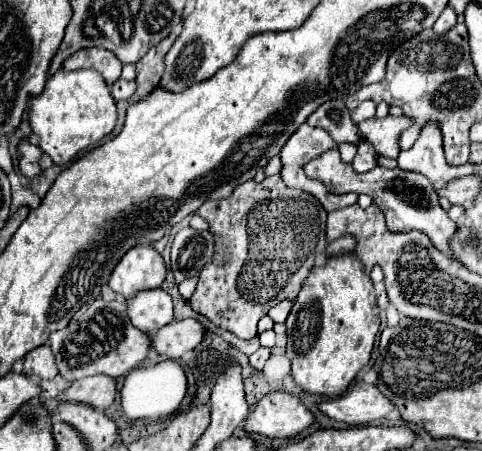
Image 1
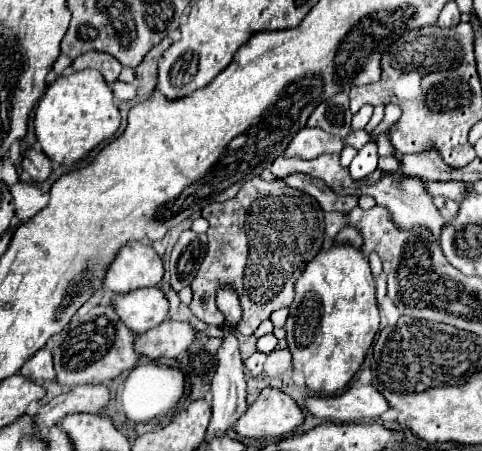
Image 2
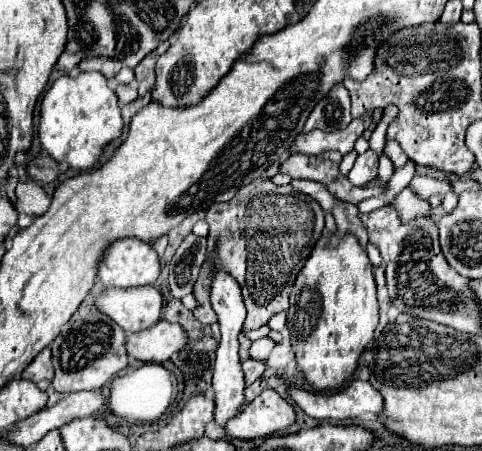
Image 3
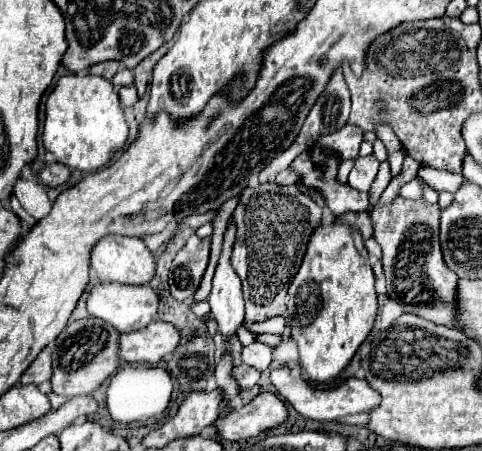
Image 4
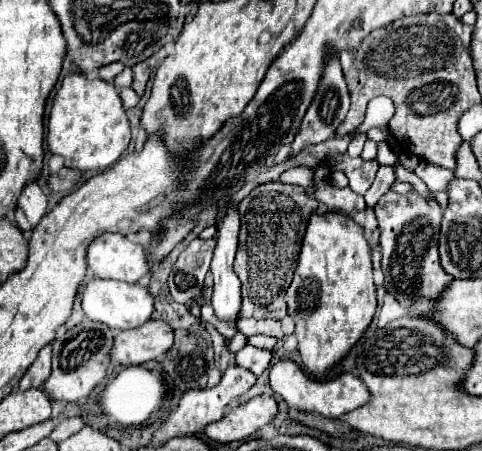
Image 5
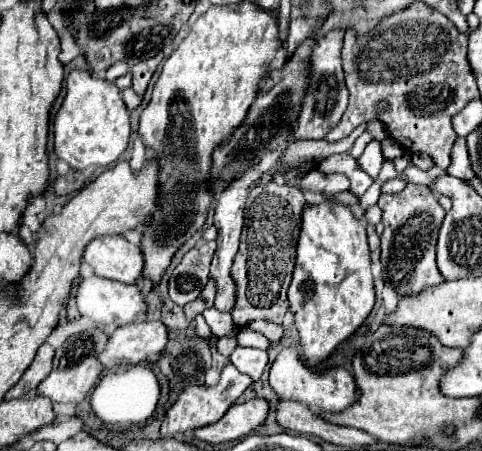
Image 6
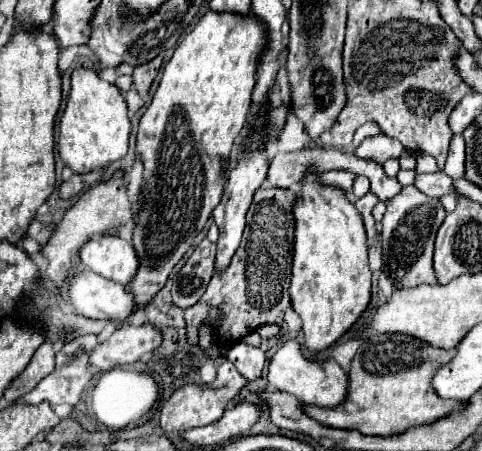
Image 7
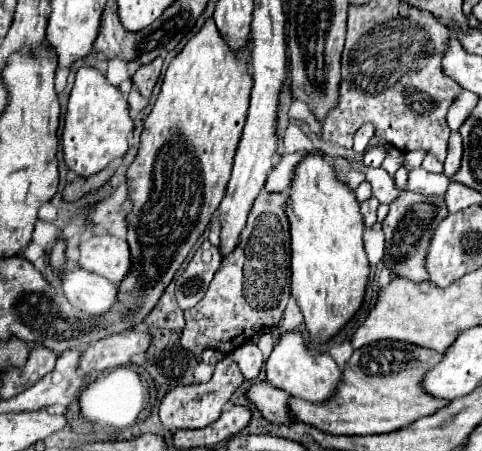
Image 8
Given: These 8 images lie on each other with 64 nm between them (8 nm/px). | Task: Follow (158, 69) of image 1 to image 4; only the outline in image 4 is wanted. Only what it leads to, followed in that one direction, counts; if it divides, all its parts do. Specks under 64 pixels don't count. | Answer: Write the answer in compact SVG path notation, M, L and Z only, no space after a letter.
M166 44L160 46L156 52L152 52L152 56L148 56L146 60L142 60L142 62L134 68L134 80L136 80L138 96L144 96L146 86L148 86L148 82L150 82L150 78L152 78L152 68L154 68L154 64L158 62L158 58L162 58L162 56L166 54L166 50L168 50Z

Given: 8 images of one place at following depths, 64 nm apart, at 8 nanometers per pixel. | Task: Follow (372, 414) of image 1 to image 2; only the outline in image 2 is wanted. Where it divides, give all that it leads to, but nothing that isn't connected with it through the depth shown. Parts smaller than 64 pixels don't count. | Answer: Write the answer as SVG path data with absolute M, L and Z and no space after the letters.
M354 382L346 392L338 396L308 398L306 406L314 416L338 422L378 418L390 408L386 398L374 386L362 382Z

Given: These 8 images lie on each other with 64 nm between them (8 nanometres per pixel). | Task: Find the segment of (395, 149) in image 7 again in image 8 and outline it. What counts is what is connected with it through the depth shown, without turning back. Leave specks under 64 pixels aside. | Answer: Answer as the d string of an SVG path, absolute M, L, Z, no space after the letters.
M376 144L376 146L366 148L366 150L364 150L364 154L362 154L362 162L364 162L366 166L380 166L380 164L382 164L382 160L386 158L386 154L388 154L388 148L390 148L390 146L392 146L392 144L386 144L386 146Z

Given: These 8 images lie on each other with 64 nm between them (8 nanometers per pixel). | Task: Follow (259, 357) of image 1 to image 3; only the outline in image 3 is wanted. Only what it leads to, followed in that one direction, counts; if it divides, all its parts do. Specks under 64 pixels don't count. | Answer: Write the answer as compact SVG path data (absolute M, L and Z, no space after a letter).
M248 358L248 360L242 362L242 368L244 368L244 372L246 372L246 374L244 374L244 376L246 376L246 382L252 384L254 380L258 380L258 378L262 376L266 364L260 364L260 360L252 360L252 358Z

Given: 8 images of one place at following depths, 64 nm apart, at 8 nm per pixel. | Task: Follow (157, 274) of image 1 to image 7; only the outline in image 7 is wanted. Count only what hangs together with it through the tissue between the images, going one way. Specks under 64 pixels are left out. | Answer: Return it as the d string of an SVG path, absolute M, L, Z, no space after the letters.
M104 234L88 240L80 248L80 258L92 272L124 286L132 282L140 264L132 244L116 234Z

